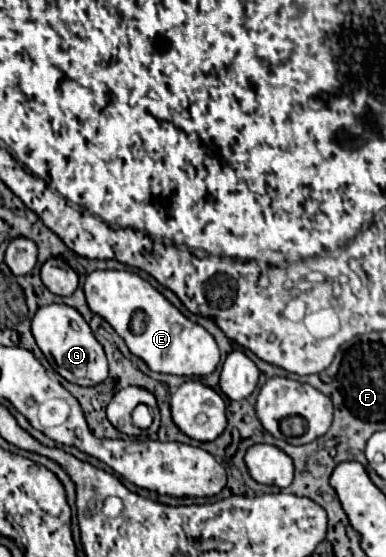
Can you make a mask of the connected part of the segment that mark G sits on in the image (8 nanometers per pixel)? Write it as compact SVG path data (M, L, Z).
M50 304L36 312L32 320L32 334L38 348L50 360L52 368L72 384L96 386L108 378L108 362L102 344L94 338L86 320L66 304Z

